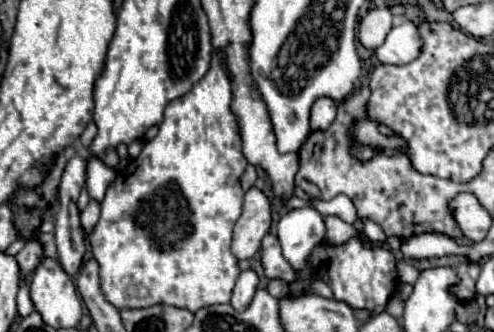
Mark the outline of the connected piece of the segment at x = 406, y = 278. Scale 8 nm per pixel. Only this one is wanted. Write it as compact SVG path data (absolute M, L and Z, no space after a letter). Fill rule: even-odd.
M400 260L398 262L398 278L404 282L404 284L414 284L418 280L418 268L408 264L406 260Z

